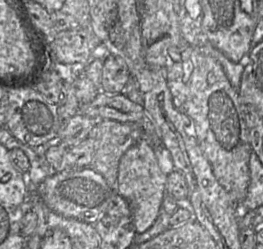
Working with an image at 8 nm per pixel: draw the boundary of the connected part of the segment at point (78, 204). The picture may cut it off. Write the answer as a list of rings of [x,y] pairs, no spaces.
[[[85,167],[83,169],[66,169],[48,176],[37,187],[37,196],[53,212],[66,218],[73,218],[94,225],[106,212],[114,191],[115,188],[111,188],[100,173],[92,167]]]

